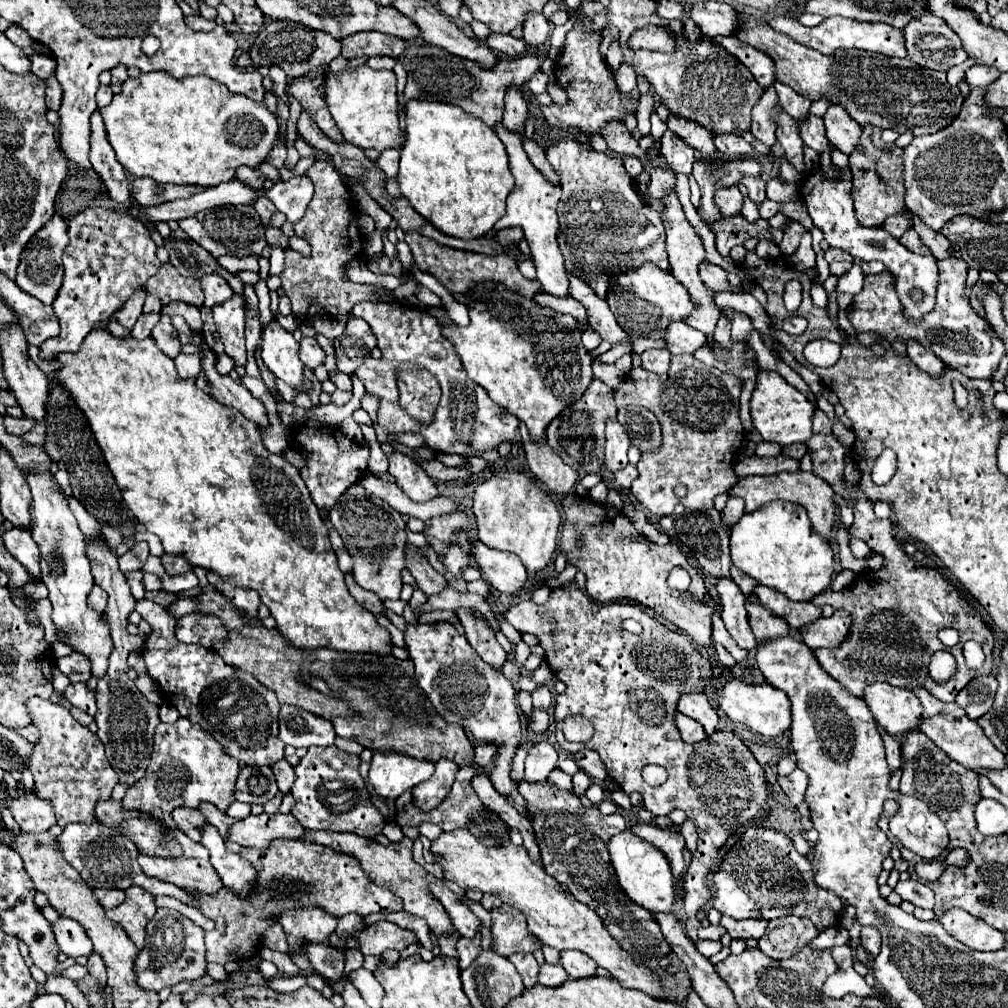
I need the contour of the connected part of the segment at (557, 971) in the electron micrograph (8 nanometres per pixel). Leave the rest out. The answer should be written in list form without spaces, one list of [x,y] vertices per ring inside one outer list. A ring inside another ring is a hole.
[[[541,964],[541,968],[539,968],[539,982],[541,984],[545,984],[545,986],[557,986],[557,984],[561,984],[563,980],[567,980],[569,978],[569,974],[559,966],[559,964]]]

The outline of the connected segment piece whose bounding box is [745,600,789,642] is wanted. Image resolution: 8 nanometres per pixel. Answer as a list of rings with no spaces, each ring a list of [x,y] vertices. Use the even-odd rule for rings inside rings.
[[[747,602],[745,604],[747,614],[749,614],[749,624],[753,628],[755,638],[761,640],[769,640],[769,638],[779,638],[779,636],[789,636],[789,626],[785,624],[783,618],[771,614],[769,610],[765,610],[759,602]]]

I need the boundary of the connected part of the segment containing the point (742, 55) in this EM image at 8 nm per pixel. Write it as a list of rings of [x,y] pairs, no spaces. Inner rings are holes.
[[[717,36],[715,42],[719,42],[721,46],[725,46],[727,52],[731,52],[735,58],[741,60],[741,64],[745,64],[753,78],[763,86],[769,88],[775,82],[775,62],[765,56],[765,52],[759,52],[757,48],[751,48],[749,44],[743,44],[737,36]]]

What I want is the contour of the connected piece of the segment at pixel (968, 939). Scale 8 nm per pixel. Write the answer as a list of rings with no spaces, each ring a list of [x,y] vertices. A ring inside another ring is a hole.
[[[961,908],[947,910],[941,918],[937,918],[943,928],[959,942],[973,950],[981,952],[993,952],[1005,948],[1005,936],[997,928],[991,928],[983,920],[971,916],[969,912]]]

